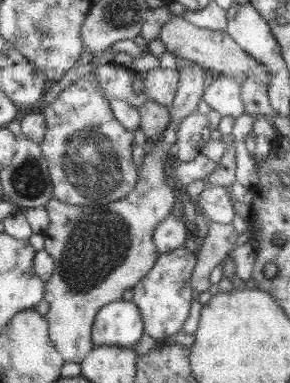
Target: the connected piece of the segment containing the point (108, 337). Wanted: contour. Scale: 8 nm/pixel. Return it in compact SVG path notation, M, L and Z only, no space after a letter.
M122 298L99 309L92 324L95 345L132 347L143 336L144 324L139 307Z

